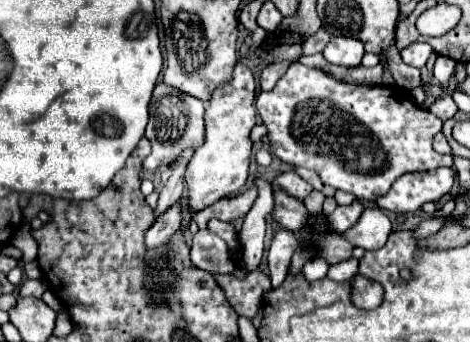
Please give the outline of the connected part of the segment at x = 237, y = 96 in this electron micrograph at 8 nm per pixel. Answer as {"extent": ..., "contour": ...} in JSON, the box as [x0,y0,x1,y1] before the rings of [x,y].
{"extent":[185,63,257,211],"contour":[[[245,63],[235,65],[229,85],[217,89],[205,111],[205,143],[195,151],[185,171],[185,183],[189,187],[189,209],[201,211],[213,205],[221,197],[237,193],[249,175],[251,139],[249,133],[257,121],[255,108],[256,82],[251,69]]]}

